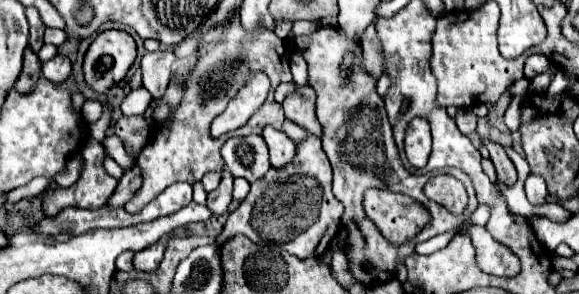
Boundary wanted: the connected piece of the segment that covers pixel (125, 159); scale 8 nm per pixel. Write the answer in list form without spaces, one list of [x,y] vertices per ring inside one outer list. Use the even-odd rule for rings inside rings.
[[[116,135],[104,138],[102,146],[106,150],[106,156],[110,156],[112,160],[116,160],[124,170],[128,170],[136,162],[132,156],[128,156],[128,152],[124,150],[122,141]]]

